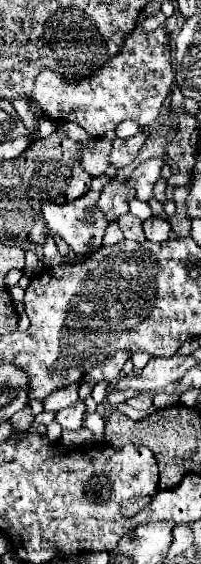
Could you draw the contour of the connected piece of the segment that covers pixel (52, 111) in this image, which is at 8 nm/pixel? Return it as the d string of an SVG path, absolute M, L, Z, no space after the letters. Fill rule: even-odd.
M161 27L151 33L133 29L133 33L125 37L125 47L121 47L121 53L117 53L113 61L107 61L95 73L95 77L71 83L53 73L53 69L43 69L37 75L31 97L35 103L39 103L43 117L47 117L49 121L71 121L81 125L89 133L89 137L101 137L105 135L105 131L114 131L127 117L137 121L141 127L151 125L161 109L161 103L169 95L171 85L173 69L167 29ZM105 89L109 89L107 97Z

